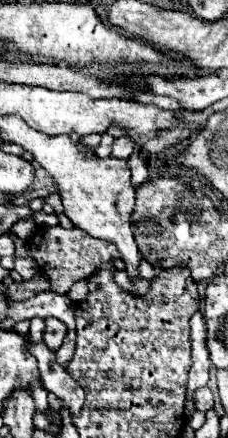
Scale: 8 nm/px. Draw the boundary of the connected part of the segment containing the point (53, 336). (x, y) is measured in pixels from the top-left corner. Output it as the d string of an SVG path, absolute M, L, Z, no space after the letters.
M51 317L51 319L45 321L45 337L43 339L45 339L45 345L51 351L57 351L61 347L65 335L67 335L67 327L65 327L63 321L59 321L55 317Z

